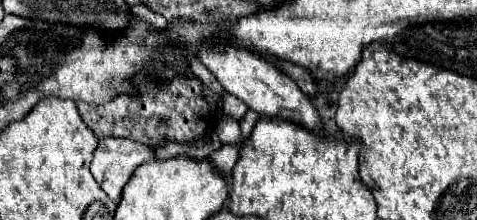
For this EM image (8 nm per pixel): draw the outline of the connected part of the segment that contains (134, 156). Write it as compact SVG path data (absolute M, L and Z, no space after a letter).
M102 138L96 152L94 152L94 160L92 160L92 174L96 178L96 182L102 186L102 190L114 200L118 202L122 196L122 188L126 186L126 182L130 180L132 172L144 164L154 160L154 148L128 140L128 138Z

